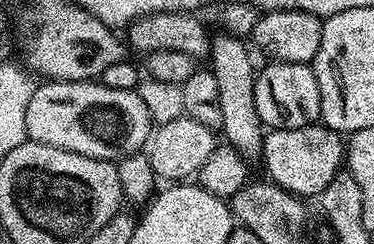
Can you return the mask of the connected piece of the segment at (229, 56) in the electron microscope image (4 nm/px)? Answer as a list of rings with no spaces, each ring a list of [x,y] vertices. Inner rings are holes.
[[[225,31],[215,32],[210,38],[208,54],[208,69],[213,73],[220,101],[220,133],[225,142],[240,151],[240,155],[247,161],[256,161],[261,158],[264,126],[260,115],[256,115],[254,106],[254,78],[256,65],[250,62],[251,50],[246,50],[247,42],[241,37],[234,37]]]

